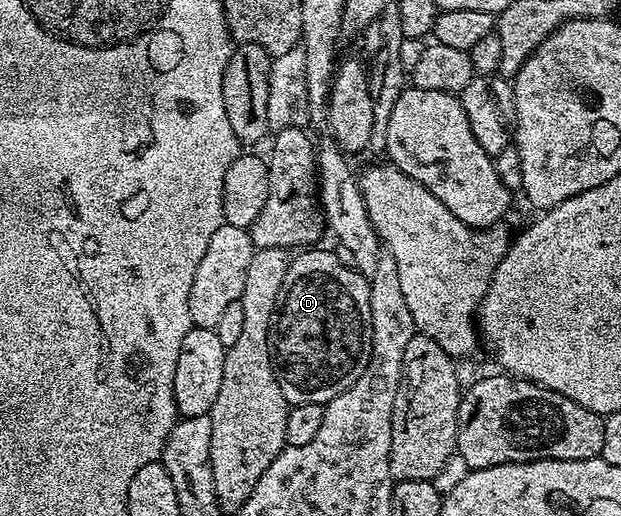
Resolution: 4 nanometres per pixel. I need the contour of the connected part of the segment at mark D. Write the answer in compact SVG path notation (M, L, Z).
M305 249L289 261L283 289L279 289L277 309L269 330L269 350L273 356L273 370L277 372L279 389L290 405L294 403L331 402L367 369L371 349L371 293L369 281L355 267L343 265L332 250Z

